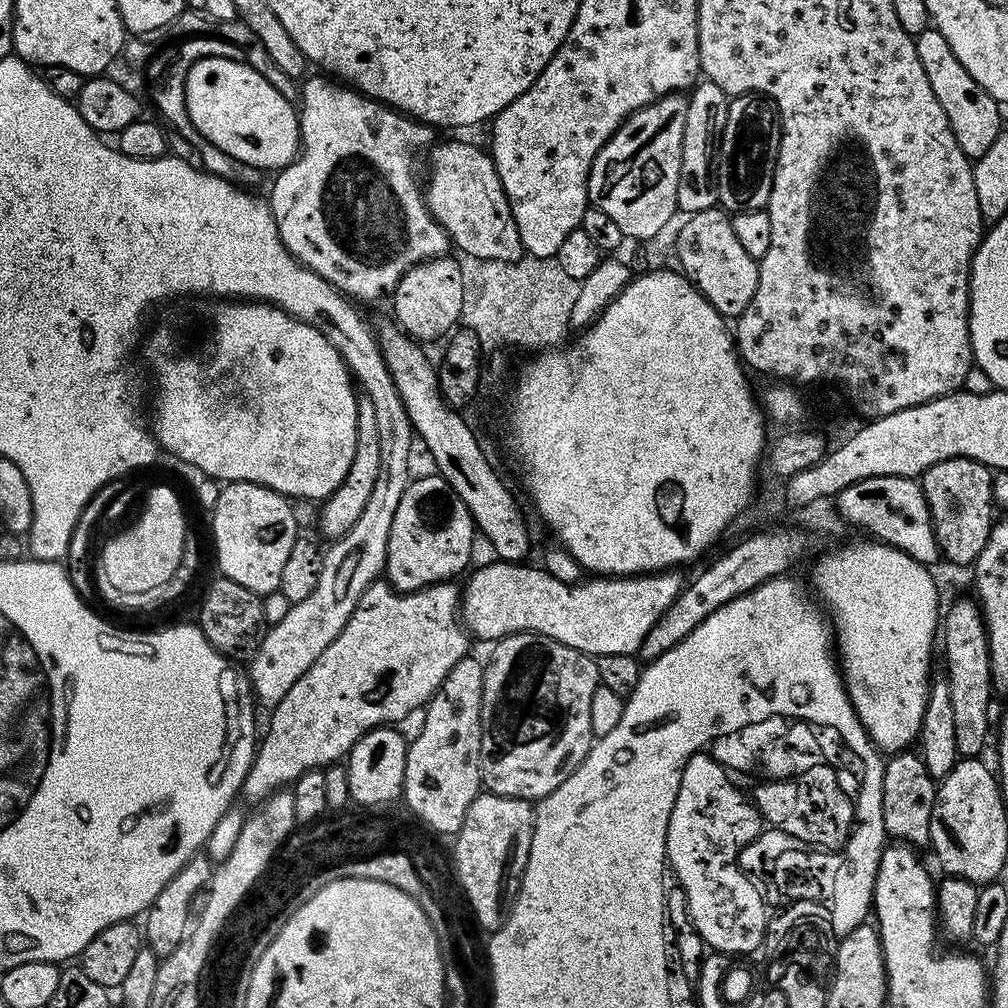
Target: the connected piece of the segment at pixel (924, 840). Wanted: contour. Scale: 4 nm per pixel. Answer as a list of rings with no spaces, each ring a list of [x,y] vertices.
[[[905,750],[889,755],[888,765],[883,765],[884,781],[878,784],[878,799],[882,802],[882,810],[878,814],[879,819],[884,819],[884,828],[893,836],[893,841],[903,842],[913,849],[921,850],[929,847],[928,835],[930,834],[930,814],[937,797],[938,784],[931,774],[927,772],[927,766],[915,751]]]

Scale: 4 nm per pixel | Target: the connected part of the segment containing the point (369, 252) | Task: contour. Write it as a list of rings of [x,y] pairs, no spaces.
[[[320,76],[314,77],[313,80],[308,78],[303,81],[298,105],[300,151],[291,164],[275,173],[276,181],[272,184],[272,200],[270,199],[272,217],[278,226],[278,234],[286,246],[286,250],[298,263],[313,268],[319,276],[329,280],[337,290],[353,301],[380,300],[383,296],[385,299],[391,297],[392,293],[396,291],[398,282],[415,264],[445,255],[450,248],[448,236],[430,214],[428,204],[424,201],[421,181],[416,181],[416,176],[412,173],[412,155],[415,154],[416,148],[424,150],[433,143],[434,128],[431,124],[423,123],[405,113],[398,112],[395,108],[389,108],[387,104],[374,100],[371,96],[365,96],[363,92],[357,92],[352,86],[345,86],[335,79]]]

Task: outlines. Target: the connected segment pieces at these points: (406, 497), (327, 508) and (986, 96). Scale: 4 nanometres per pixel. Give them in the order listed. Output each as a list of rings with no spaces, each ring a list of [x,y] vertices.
[[[431,474],[432,476],[420,476],[409,483],[408,489],[402,494],[402,502],[398,502],[398,510],[394,510],[394,522],[390,522],[390,534],[388,535],[388,557],[384,563],[384,572],[389,584],[398,592],[417,592],[419,588],[429,588],[431,584],[451,581],[452,576],[456,576],[468,563],[472,560],[472,539],[477,539],[478,529],[472,522],[470,510],[462,502],[462,498],[454,491],[447,482],[440,477],[439,474]]]
[[[361,395],[357,399],[357,446],[354,448],[354,458],[350,464],[341,485],[327,499],[319,505],[320,508],[320,532],[328,536],[329,541],[339,540],[352,529],[354,522],[366,510],[366,502],[370,502],[370,494],[374,490],[374,482],[378,482],[378,470],[382,470],[382,457],[380,457],[378,425],[374,415],[374,402],[370,398]]]
[[[934,26],[922,30],[922,34],[914,37],[918,62],[922,62],[922,70],[926,70],[926,78],[930,78],[930,90],[934,90],[934,98],[942,110],[946,110],[946,118],[950,122],[950,130],[954,130],[954,138],[958,146],[970,158],[977,158],[986,154],[990,146],[994,145],[1002,131],[1000,125],[1001,105],[958,62],[954,50],[950,50],[950,42],[942,38],[942,34]]]

